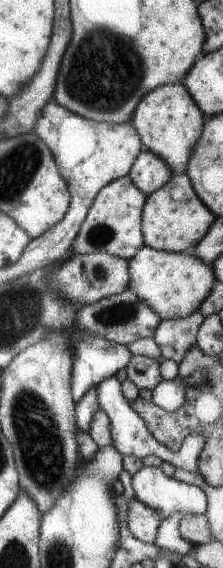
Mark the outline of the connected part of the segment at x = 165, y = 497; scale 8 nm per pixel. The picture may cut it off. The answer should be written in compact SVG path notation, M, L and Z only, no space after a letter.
M143 466L132 476L134 497L146 507L156 509L162 520L172 513L204 514L207 497L202 487L166 477L161 467Z

